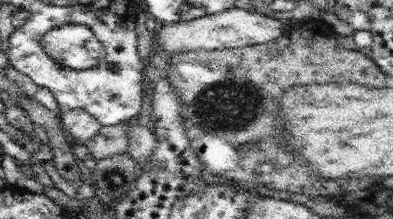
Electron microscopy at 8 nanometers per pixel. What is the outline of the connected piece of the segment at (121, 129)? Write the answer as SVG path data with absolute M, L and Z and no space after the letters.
M120 122L110 126L102 126L98 135L94 137L91 157L104 159L112 157L114 154L121 154L128 149L128 122Z

